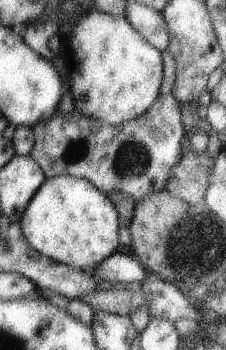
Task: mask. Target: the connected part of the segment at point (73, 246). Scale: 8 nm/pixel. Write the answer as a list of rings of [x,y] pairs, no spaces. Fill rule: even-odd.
[[[73,175],[46,178],[29,200],[18,223],[29,246],[41,256],[82,271],[122,249],[115,205],[91,181]]]

